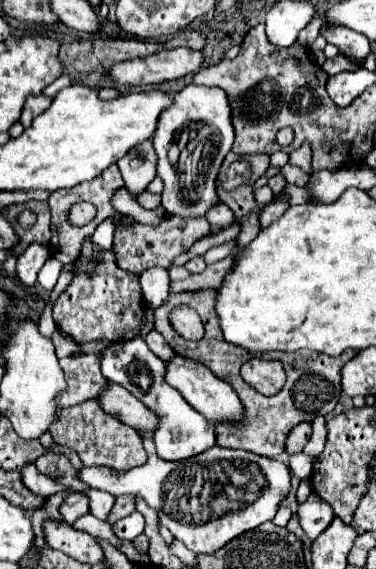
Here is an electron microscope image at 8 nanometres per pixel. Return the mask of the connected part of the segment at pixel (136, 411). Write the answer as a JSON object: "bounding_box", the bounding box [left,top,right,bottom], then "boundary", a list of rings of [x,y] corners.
{"bounding_box":[99,383,159,433],"boundary":[[[111,383],[109,391],[105,391],[105,395],[99,395],[99,399],[101,399],[101,407],[105,407],[107,413],[121,419],[123,423],[127,423],[139,431],[149,431],[149,433],[157,431],[157,427],[159,427],[157,415],[149,407],[145,407],[145,403],[135,399],[121,385]]]}

